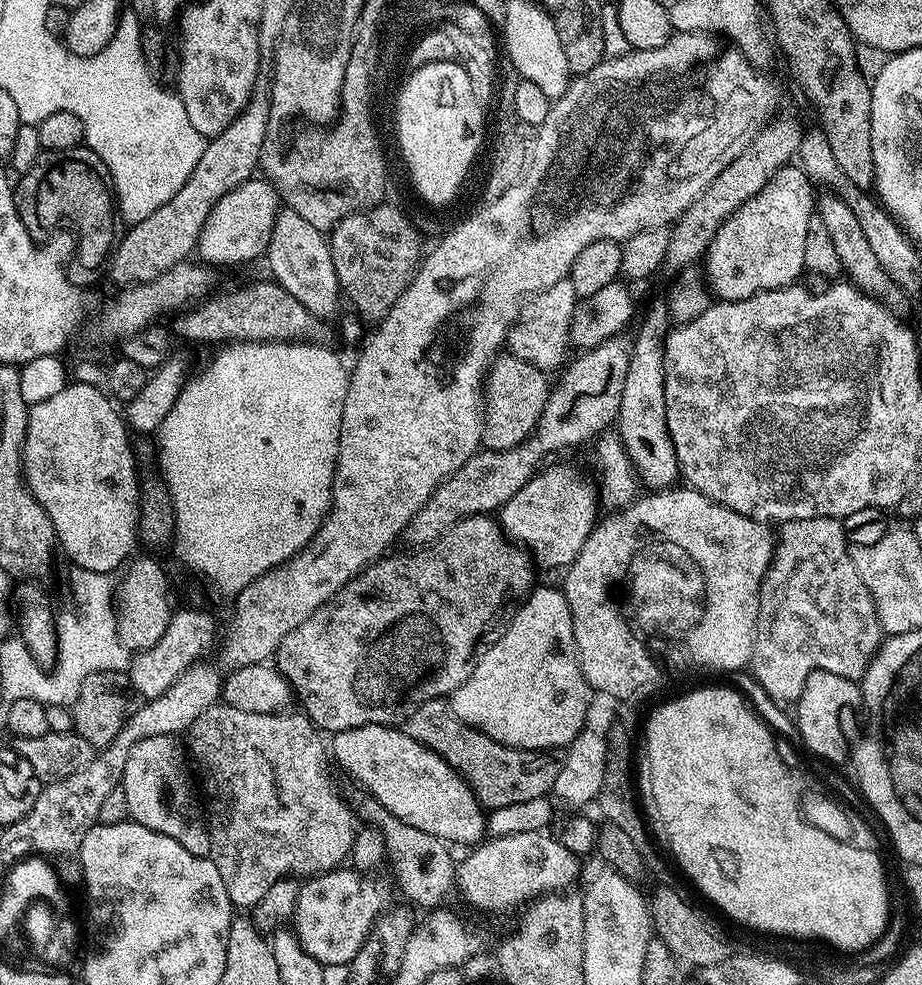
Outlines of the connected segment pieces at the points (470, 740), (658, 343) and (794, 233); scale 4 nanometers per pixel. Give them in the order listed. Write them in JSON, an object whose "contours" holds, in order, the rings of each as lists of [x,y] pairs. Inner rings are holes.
{"contours":[[[[443,699],[421,700],[413,712],[407,713],[402,730],[407,736],[427,744],[444,757],[467,780],[485,809],[510,806],[514,802],[530,802],[530,798],[548,796],[562,767],[561,757],[548,750],[511,748],[500,744],[477,728],[462,722]]],[[[645,311],[634,346],[631,345],[629,351],[627,374],[616,423],[626,455],[643,483],[645,480],[652,490],[667,489],[680,476],[676,451],[665,422],[664,340],[671,328],[672,322],[664,322],[664,326],[658,326],[656,322],[652,322],[652,313]]],[[[787,166],[778,169],[766,182],[761,192],[754,194],[740,205],[728,219],[726,228],[715,229],[712,241],[708,244],[708,261],[702,264],[707,283],[711,291],[721,301],[742,300],[746,296],[755,296],[758,292],[791,285],[805,271],[804,243],[810,218],[814,214],[813,181],[809,180],[804,169],[799,166]]]]}

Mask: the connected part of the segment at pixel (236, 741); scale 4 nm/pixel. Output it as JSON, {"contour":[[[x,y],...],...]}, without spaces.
{"contour":[[[213,706],[206,709],[186,732],[189,748],[187,748],[187,751],[190,756],[190,751],[192,751],[192,756],[196,759],[196,764],[200,767],[201,774],[205,776],[204,792],[208,795],[206,823],[210,834],[210,842],[212,843],[210,859],[214,862],[214,866],[218,866],[218,874],[222,874],[222,886],[226,886],[226,894],[230,898],[230,902],[240,910],[255,909],[256,903],[266,895],[266,890],[270,890],[270,886],[274,886],[274,882],[291,877],[293,874],[300,878],[308,878],[321,872],[334,872],[352,854],[352,843],[355,842],[357,829],[355,827],[352,828],[351,810],[344,805],[343,798],[336,793],[336,788],[332,785],[332,776],[328,773],[327,764],[330,756],[326,751],[325,741],[324,744],[320,741],[321,733],[307,715],[299,716],[298,713],[292,711],[251,712],[250,710],[238,710],[227,706]]]}

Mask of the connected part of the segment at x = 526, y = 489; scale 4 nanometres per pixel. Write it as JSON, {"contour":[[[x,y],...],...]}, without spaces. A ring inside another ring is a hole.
{"contour":[[[564,464],[546,468],[533,475],[530,483],[522,486],[514,498],[504,503],[498,512],[498,523],[505,536],[530,549],[539,567],[541,564],[544,568],[564,570],[578,555],[598,523],[598,492],[574,469],[567,468]]]}

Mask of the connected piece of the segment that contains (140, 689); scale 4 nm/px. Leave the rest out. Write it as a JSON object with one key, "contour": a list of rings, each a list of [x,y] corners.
{"contour":[[[205,610],[198,614],[188,611],[175,617],[175,624],[168,630],[168,634],[162,634],[160,641],[148,649],[137,651],[131,657],[126,668],[126,675],[131,691],[137,697],[145,696],[145,701],[151,702],[158,699],[174,681],[180,679],[189,668],[197,663],[196,660],[204,652],[204,647],[212,640],[212,634],[216,630],[216,624],[212,621],[211,611]]]}

